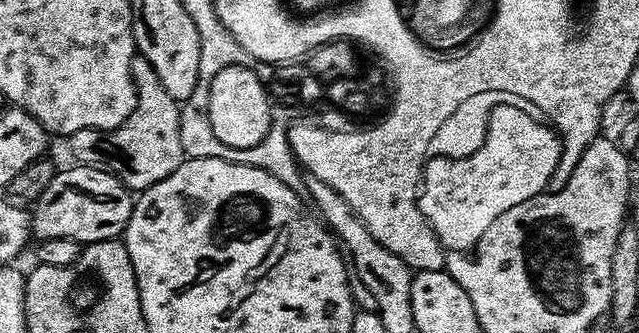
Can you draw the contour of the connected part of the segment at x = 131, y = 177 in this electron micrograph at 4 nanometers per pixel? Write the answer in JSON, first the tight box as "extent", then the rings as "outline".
{"extent":[65,53,184,192],"outline":[[[135,53],[130,71],[136,88],[136,108],[132,116],[105,136],[100,136],[96,130],[81,130],[72,132],[65,142],[74,157],[71,159],[77,165],[99,166],[117,176],[127,190],[141,192],[164,180],[164,176],[176,172],[178,165],[184,161],[180,148],[180,106],[172,96],[168,96],[164,84],[160,84],[160,76],[156,76],[156,68],[148,64],[144,55]]]}

